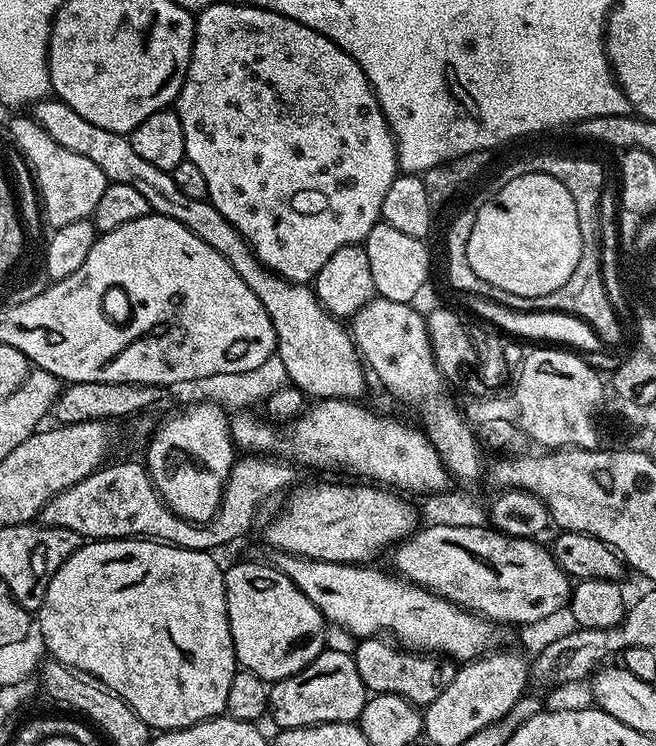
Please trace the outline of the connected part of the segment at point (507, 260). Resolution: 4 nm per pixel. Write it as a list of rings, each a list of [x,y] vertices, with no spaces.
[[[528,173],[511,179],[476,212],[476,216],[474,230],[470,230],[466,258],[470,262],[470,270],[474,270],[482,282],[498,286],[498,290],[522,294],[526,298],[545,296],[558,290],[558,286],[562,286],[562,282],[566,282],[566,278],[574,273],[574,266],[578,266],[584,238],[579,233],[574,198],[570,198],[570,190],[566,190],[566,186],[562,186],[562,182],[550,174]]]

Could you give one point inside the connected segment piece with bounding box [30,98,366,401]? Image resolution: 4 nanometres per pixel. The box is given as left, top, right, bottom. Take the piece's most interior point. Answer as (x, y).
(319, 355)

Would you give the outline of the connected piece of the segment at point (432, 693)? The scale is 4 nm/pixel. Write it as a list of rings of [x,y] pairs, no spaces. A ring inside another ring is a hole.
[[[364,638],[357,643],[354,659],[358,666],[358,674],[362,674],[362,682],[367,686],[369,693],[398,694],[417,706],[426,706],[434,702],[434,698],[438,698],[438,694],[442,694],[442,690],[450,686],[457,665],[439,654],[421,654],[392,644],[387,644],[384,638]]]

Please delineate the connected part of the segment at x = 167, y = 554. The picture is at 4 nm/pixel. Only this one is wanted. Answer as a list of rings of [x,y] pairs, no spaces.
[[[129,538],[127,540],[90,540],[81,543],[78,550],[74,550],[74,554],[70,554],[70,558],[66,558],[66,562],[62,562],[62,566],[58,566],[58,570],[54,574],[54,578],[50,578],[50,586],[46,590],[44,600],[38,609],[38,636],[44,639],[44,644],[48,647],[47,655],[53,660],[60,660],[64,664],[69,664],[72,668],[77,668],[79,672],[84,672],[88,676],[99,680],[105,688],[116,692],[121,696],[128,705],[138,714],[138,718],[142,718],[142,722],[146,722],[149,729],[152,730],[171,730],[174,728],[189,728],[192,724],[200,724],[203,720],[215,720],[227,709],[228,699],[230,698],[230,682],[234,682],[234,674],[238,670],[236,662],[236,651],[234,650],[234,642],[230,634],[230,622],[228,621],[228,611],[226,610],[226,586],[224,585],[225,569],[220,568],[220,564],[215,560],[211,551],[199,552],[198,550],[190,550],[189,548],[179,548],[173,544],[166,544],[158,540],[149,540],[145,542],[140,538]]]

